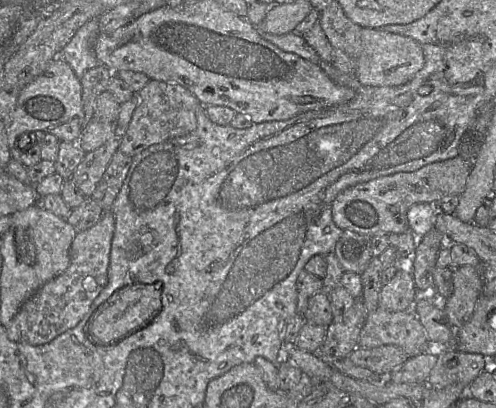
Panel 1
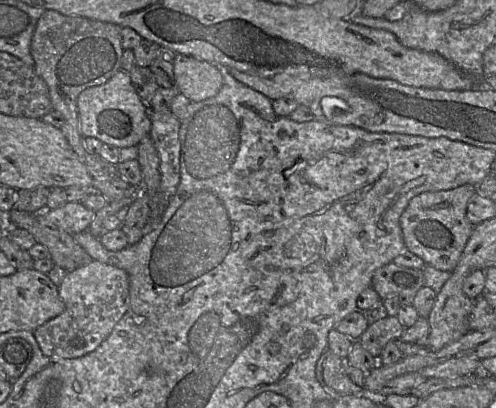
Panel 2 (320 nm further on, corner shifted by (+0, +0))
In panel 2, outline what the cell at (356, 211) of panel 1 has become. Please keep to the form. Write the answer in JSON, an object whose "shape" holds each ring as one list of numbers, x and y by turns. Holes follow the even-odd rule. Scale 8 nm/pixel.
{"shape":[[465,184,451,190,424,192,412,198,400,217,406,249,427,265,452,272,475,226,467,218,467,205,475,194,476,187]]}

